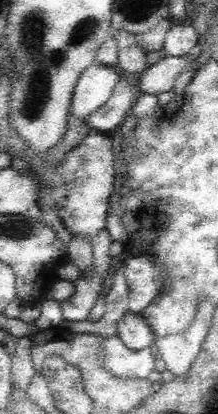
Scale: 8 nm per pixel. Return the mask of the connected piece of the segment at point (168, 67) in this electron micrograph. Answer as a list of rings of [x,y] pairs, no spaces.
[[[167,55],[161,61],[157,61],[155,65],[149,65],[149,69],[145,69],[141,73],[141,81],[139,81],[139,91],[151,93],[151,95],[159,95],[165,91],[171,91],[175,87],[175,81],[179,77],[179,73],[193,61],[193,57],[183,55],[183,57],[175,57],[175,55]]]

